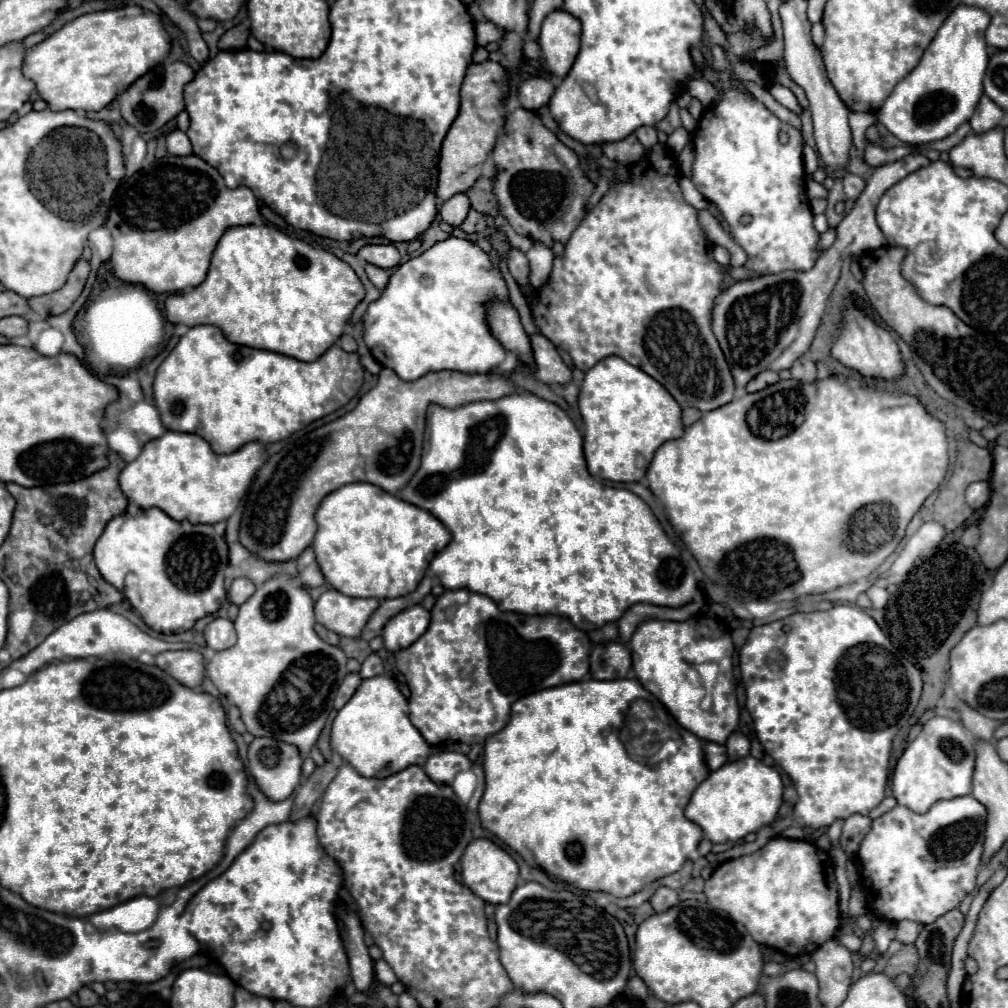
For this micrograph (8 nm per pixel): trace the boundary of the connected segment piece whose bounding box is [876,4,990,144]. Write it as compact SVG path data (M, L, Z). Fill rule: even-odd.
M966 4L956 6L924 50L918 66L896 84L892 94L876 112L878 122L906 144L930 144L950 136L962 122L970 120L982 96L982 78L988 66L984 40L988 20L990 16L982 8Z

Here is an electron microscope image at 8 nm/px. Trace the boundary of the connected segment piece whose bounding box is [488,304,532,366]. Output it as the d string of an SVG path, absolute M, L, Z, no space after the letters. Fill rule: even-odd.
M488 304L488 324L492 328L492 334L508 352L518 354L520 360L532 366L532 348L528 334L524 332L518 312L512 308L512 304Z

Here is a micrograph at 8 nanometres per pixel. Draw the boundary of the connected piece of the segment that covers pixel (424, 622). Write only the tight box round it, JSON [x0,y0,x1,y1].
[384,604,430,652]

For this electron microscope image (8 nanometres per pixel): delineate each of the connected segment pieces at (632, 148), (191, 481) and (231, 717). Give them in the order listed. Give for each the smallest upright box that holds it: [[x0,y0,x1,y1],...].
[[602,134,644,164],[120,430,266,524],[228,706,246,734]]

